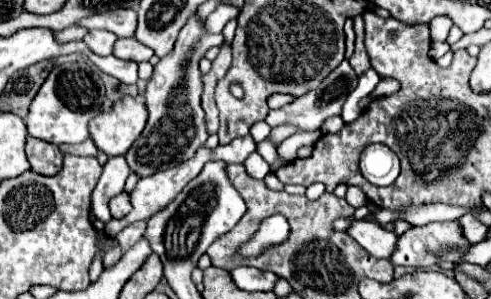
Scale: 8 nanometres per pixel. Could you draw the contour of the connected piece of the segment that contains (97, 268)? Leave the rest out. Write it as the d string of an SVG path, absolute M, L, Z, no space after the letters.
M100 250L96 256L94 257L90 268L89 268L89 276L91 283L94 283L99 278L101 272L103 271L102 257L104 252Z

